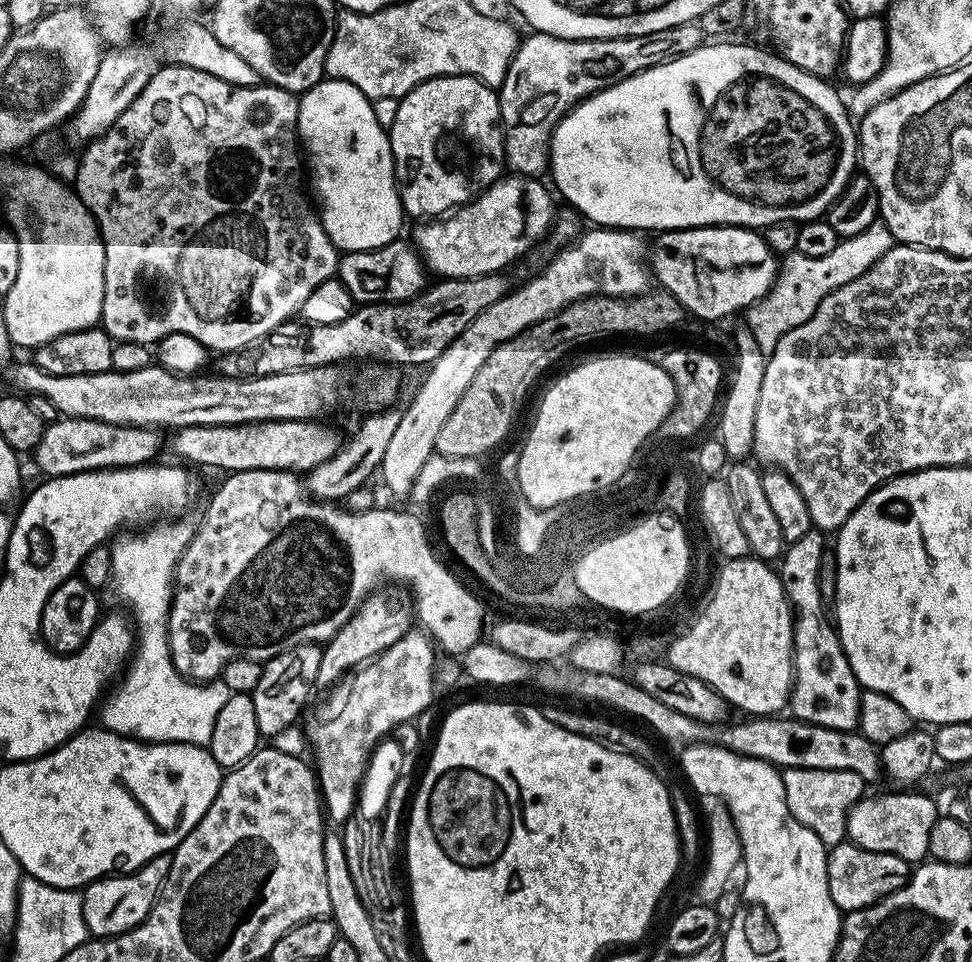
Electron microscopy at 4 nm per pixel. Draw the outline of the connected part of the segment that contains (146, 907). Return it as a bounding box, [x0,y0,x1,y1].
[82,854,171,938]

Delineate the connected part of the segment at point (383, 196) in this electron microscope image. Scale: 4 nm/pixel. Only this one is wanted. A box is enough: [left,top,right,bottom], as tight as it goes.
[296,78,406,253]

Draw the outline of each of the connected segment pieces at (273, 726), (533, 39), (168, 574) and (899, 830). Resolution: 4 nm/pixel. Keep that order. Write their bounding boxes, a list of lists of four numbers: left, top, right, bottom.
[[250,644,322,738],[500,23,706,178],[98,518,232,746],[847,790,938,862]]

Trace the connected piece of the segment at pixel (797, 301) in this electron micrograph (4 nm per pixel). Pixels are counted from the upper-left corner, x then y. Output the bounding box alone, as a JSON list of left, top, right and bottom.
[746,218,893,358]

